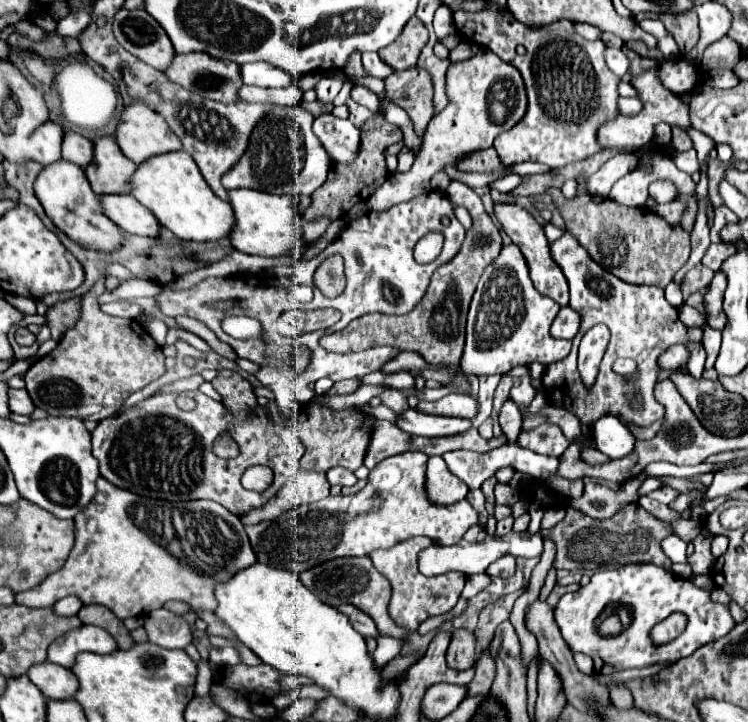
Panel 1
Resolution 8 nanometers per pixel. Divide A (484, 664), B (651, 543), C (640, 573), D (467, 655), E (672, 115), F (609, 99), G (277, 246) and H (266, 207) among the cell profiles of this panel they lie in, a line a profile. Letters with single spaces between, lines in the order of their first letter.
A
B
C
D
E
F
G H

